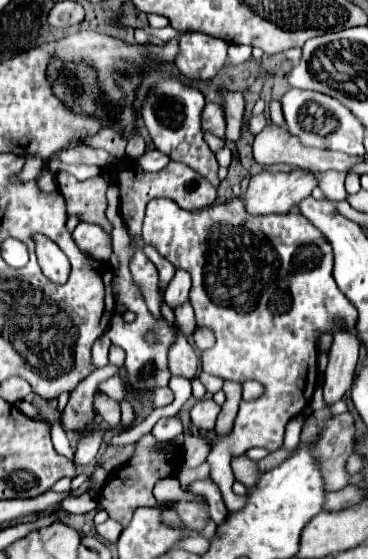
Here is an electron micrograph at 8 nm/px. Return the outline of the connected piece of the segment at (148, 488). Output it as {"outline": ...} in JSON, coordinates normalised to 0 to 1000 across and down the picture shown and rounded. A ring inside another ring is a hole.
{"outline":[[[416,778],[383,782],[372,789],[367,818],[334,835],[334,846],[329,846],[329,839],[307,843],[291,857],[291,868],[269,882],[269,907],[285,907],[296,925],[323,932],[334,943],[351,939],[367,911],[378,911],[378,907],[427,907],[432,903],[416,889],[416,868],[427,864],[427,857],[459,853],[481,839],[481,825],[470,825],[470,807],[476,803],[459,803],[448,810],[416,810],[410,800],[421,800],[427,792],[432,789],[421,789]]]}

